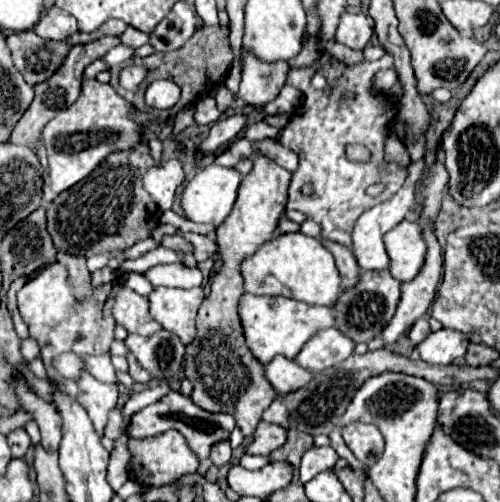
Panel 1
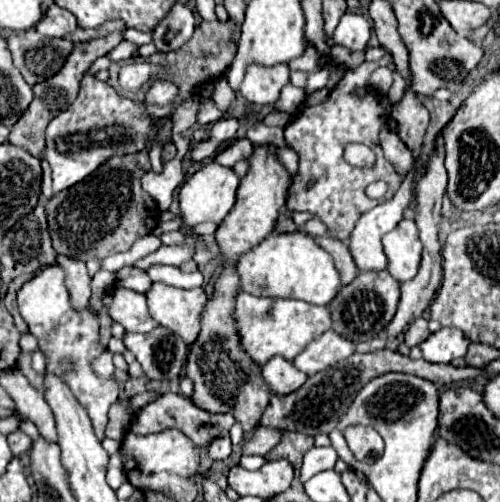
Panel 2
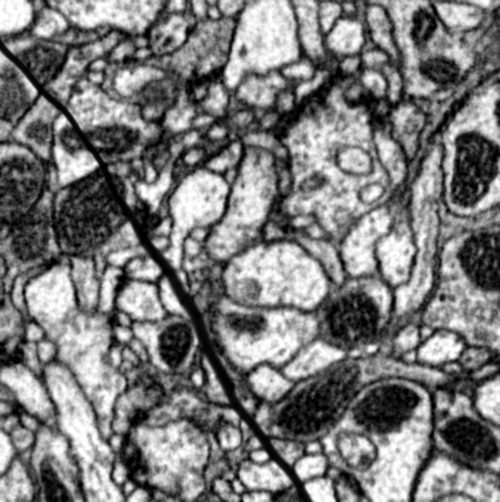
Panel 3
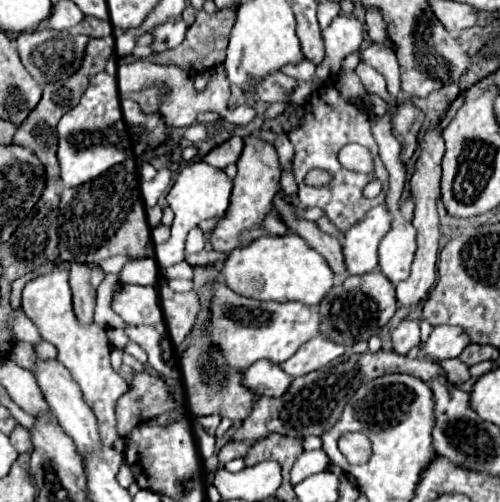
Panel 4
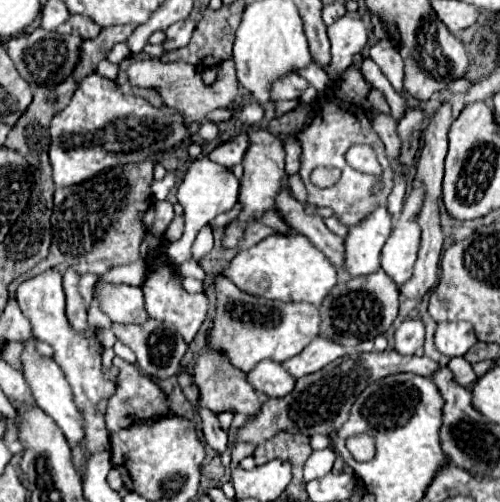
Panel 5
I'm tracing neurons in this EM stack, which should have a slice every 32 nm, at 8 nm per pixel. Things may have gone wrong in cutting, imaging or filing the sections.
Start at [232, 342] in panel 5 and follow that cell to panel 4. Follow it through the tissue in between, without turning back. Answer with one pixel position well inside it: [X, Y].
[250, 331]

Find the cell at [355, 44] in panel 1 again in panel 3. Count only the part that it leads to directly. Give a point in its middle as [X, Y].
[346, 37]

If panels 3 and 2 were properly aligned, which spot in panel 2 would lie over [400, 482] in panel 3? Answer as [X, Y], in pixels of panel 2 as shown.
[407, 477]

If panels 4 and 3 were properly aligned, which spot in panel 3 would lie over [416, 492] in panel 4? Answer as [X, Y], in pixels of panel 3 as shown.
[417, 496]

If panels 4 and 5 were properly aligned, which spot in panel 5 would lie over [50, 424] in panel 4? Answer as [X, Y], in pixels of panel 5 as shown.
[43, 425]

